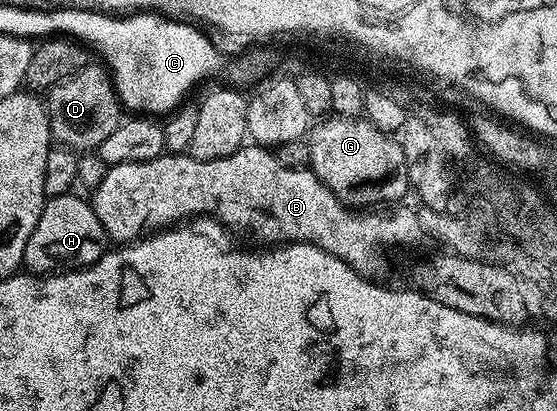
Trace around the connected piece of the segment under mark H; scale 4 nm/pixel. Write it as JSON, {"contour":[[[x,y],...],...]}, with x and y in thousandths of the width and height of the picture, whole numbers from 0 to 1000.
{"contour":[[[140,470],[93,474],[72,518],[72,538],[65,538],[65,557],[57,557],[57,577],[50,577],[39,637],[56,662],[90,664],[99,655],[165,650],[192,608],[190,560],[163,496],[156,487],[153,494]]]}

